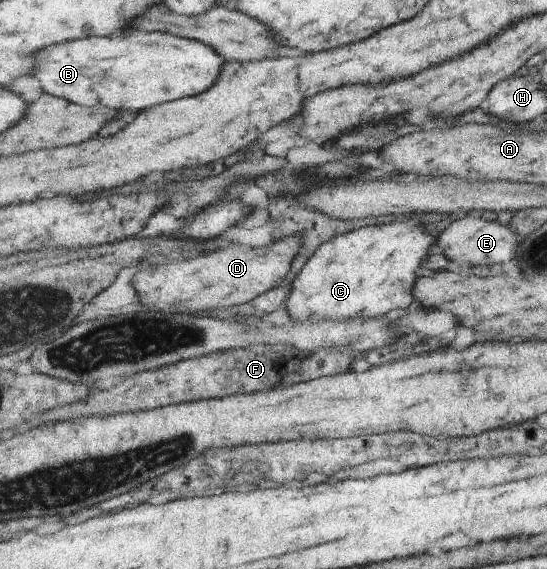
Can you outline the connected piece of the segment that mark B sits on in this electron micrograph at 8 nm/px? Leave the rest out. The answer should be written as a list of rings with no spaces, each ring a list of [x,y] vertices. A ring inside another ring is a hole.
[[[130,29],[126,33],[114,33],[108,37],[90,37],[77,39],[62,45],[50,45],[38,51],[38,69],[34,69],[34,79],[40,82],[41,90],[52,93],[56,97],[83,105],[104,105],[110,109],[136,109],[144,111],[152,105],[160,105],[166,101],[174,101],[180,97],[198,95],[210,89],[224,65],[224,59],[208,45],[184,37],[174,37],[168,33],[144,33]]]

